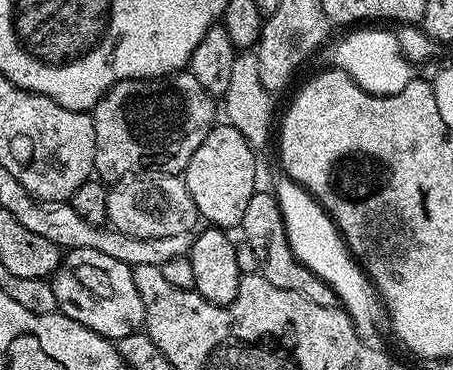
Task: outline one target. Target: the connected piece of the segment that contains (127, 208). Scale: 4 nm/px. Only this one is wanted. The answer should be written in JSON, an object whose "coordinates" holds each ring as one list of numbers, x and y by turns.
{"coordinates":[[145,171,140,175,130,176,128,179,122,180,120,182,121,189,110,188,105,194,105,202,107,203,107,211,105,216,107,218,108,224,112,228,118,229,121,233,126,233,127,235,135,235,139,239,159,239,160,237,166,237,167,235,179,235,180,233,188,233,194,227,193,224,198,224,199,218,197,215,197,208,195,207,195,199,191,199,191,191,187,191,184,180,178,174,175,173,162,173,160,171]]}

